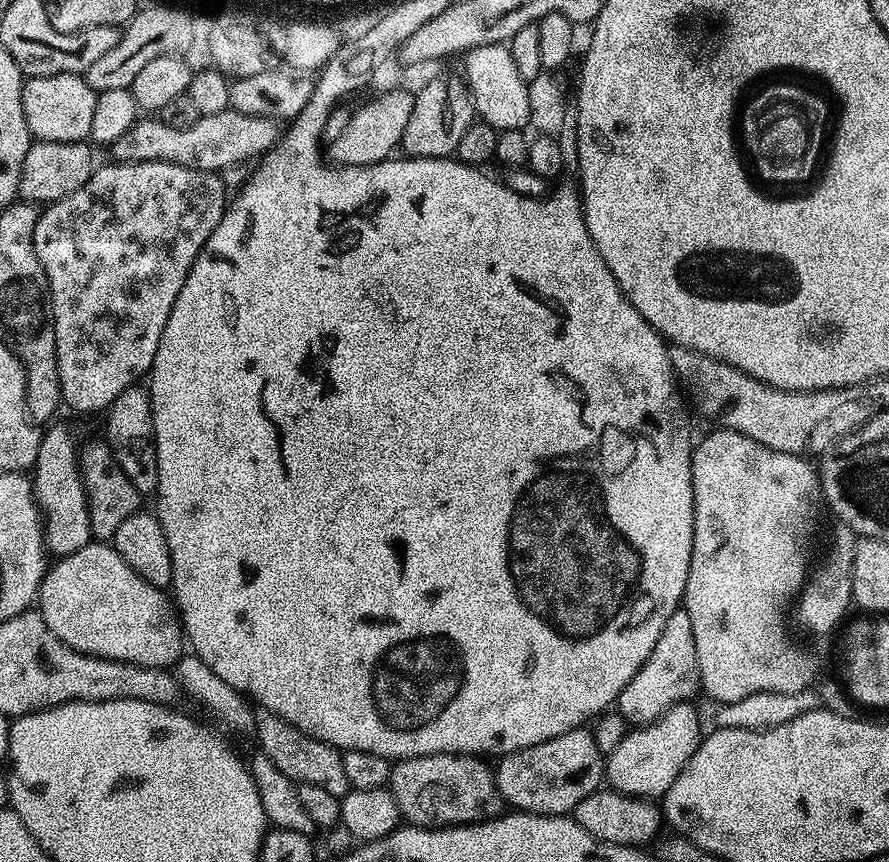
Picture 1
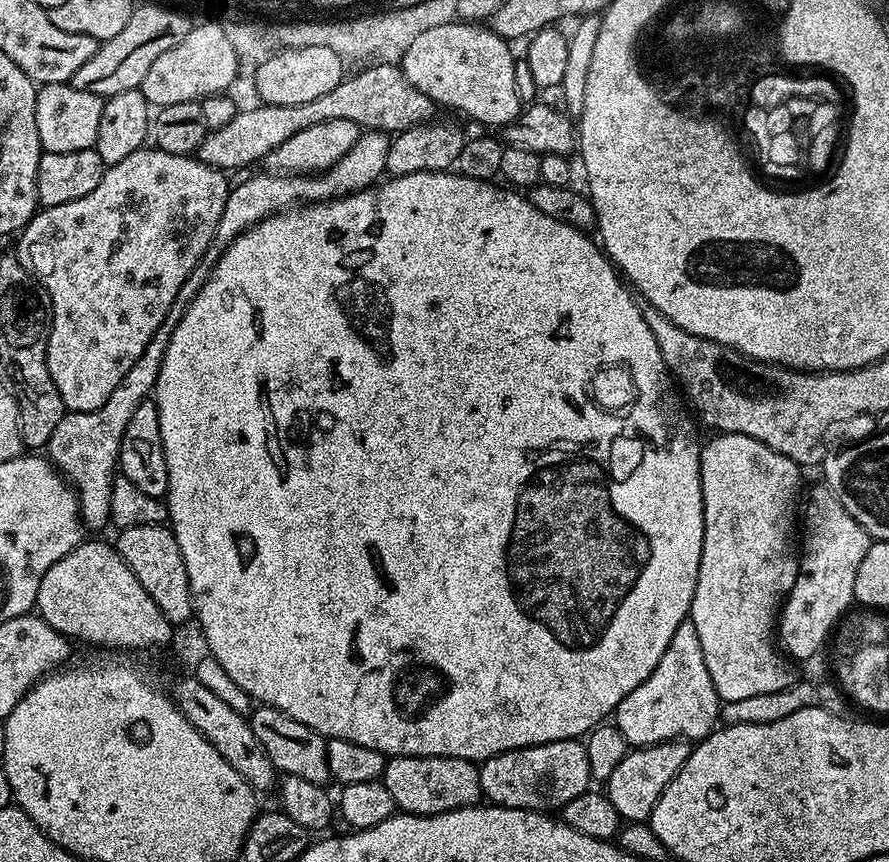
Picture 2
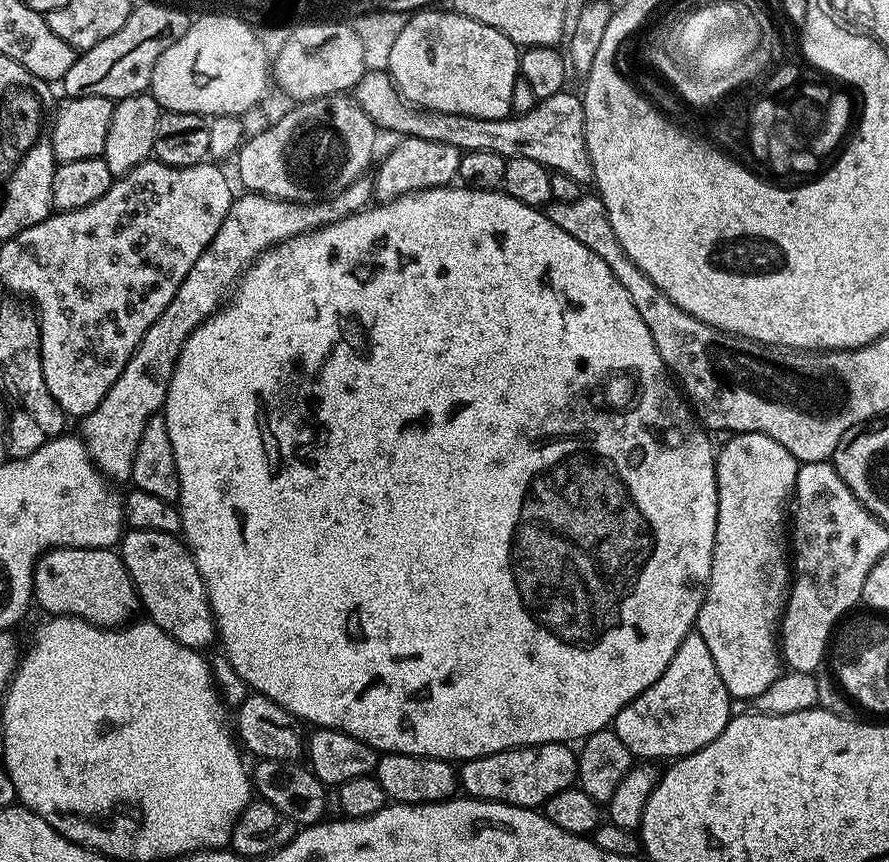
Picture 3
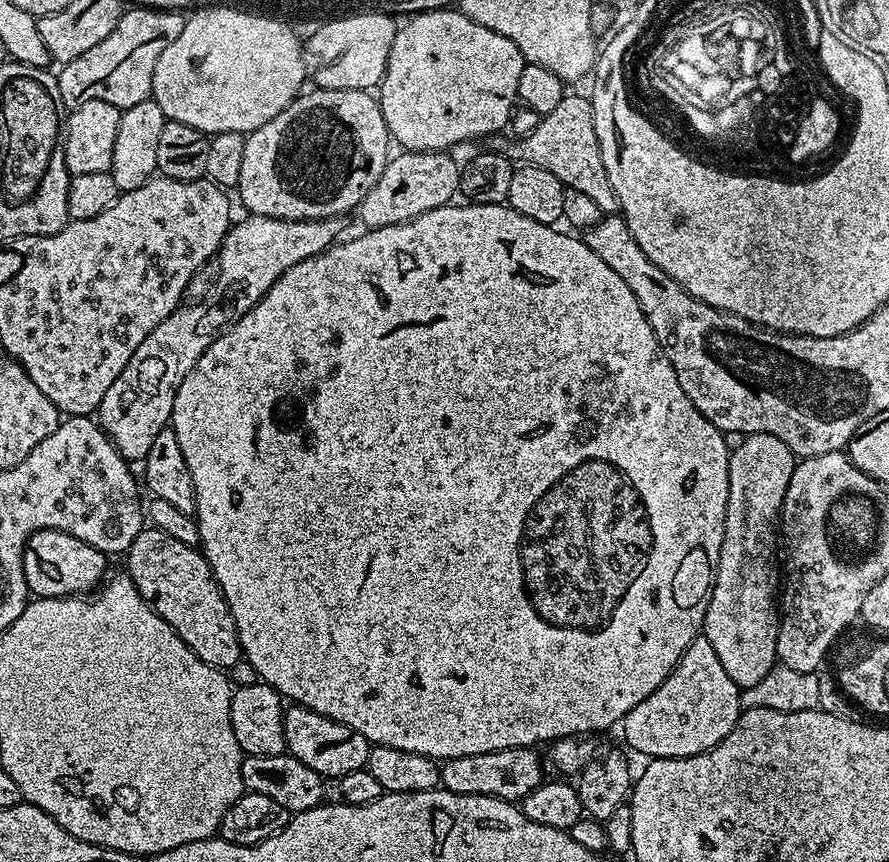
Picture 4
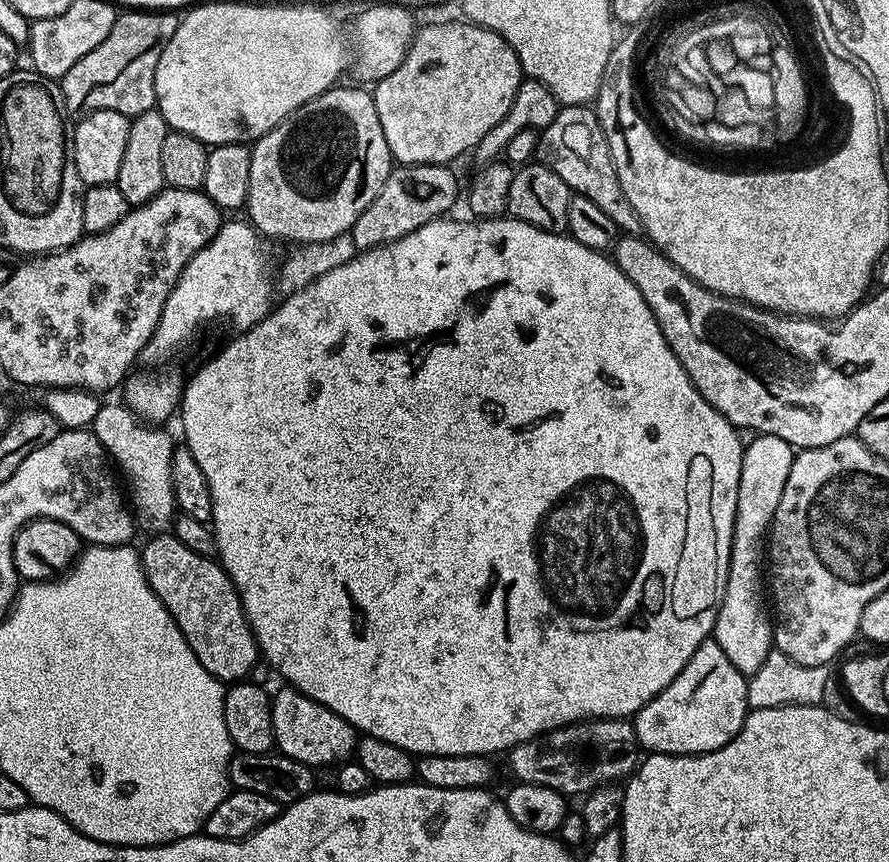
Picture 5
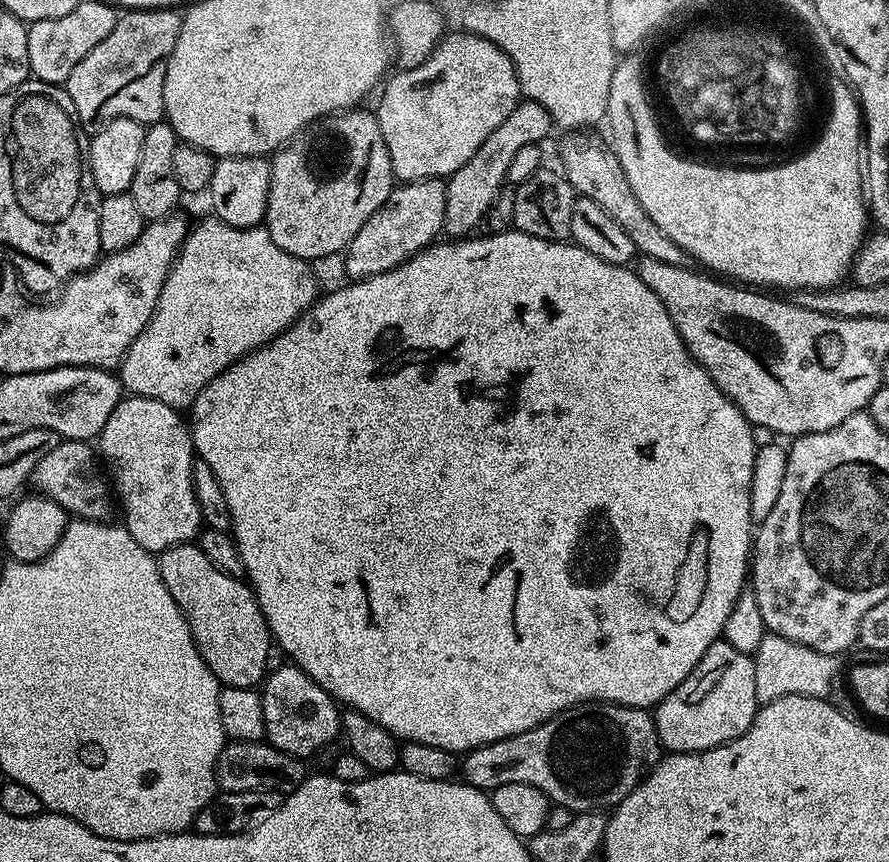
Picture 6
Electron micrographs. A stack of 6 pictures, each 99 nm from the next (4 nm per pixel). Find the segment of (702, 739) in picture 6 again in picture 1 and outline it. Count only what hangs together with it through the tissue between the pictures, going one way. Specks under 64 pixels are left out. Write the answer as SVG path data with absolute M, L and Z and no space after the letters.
M681 606L674 610L674 614L670 614L670 618L666 618L666 626L662 626L662 634L658 634L654 650L650 650L650 658L646 658L638 674L634 674L634 678L622 686L622 694L618 694L614 708L629 725L639 726L654 722L676 704L695 701L696 692L698 696L700 691L698 650L694 650L694 625L690 623L690 614L686 614Z

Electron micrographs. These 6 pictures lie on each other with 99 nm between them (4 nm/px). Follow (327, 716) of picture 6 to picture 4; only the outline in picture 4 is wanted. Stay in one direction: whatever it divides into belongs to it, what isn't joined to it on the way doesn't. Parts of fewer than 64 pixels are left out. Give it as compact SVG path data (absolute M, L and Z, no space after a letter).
M292 706L284 714L284 743L287 755L298 758L298 762L306 762L310 770L325 778L339 778L346 774L354 774L354 770L365 767L368 763L369 743L358 730L350 730L342 722L334 722L322 714L309 708Z

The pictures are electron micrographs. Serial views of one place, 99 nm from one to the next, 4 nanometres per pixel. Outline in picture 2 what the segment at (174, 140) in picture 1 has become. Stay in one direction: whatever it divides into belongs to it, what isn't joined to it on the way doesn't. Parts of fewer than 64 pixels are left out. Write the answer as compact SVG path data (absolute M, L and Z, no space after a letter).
M392 62L372 63L369 68L353 76L352 73L345 75L338 86L334 86L334 90L314 98L314 102L298 102L298 106L261 103L260 108L237 111L226 126L209 131L198 149L199 160L211 168L221 170L244 168L255 160L263 161L275 148L282 146L286 138L294 138L298 130L306 130L306 126L318 126L318 122L349 120L362 130L395 134L413 128L415 124L427 124L435 117L432 115L438 111L436 101L409 82L403 67L396 65L395 68Z

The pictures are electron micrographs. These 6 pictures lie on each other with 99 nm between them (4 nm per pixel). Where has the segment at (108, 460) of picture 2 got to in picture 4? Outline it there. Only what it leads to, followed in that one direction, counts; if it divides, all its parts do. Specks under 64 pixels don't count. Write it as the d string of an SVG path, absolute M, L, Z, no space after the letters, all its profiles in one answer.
M251 214L245 217L229 227L214 257L214 265L220 271L216 284L224 292L214 293L213 301L200 298L192 302L196 304L181 303L165 320L158 322L158 326L146 334L142 346L134 350L134 358L126 362L126 370L122 370L110 390L106 390L98 409L98 423L123 460L143 461L158 430L169 427L174 394L178 394L178 386L182 386L186 374L190 374L204 351L235 320L243 318L290 266L317 256L345 235L344 216L321 220L283 220Z

